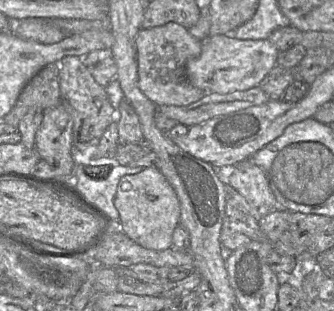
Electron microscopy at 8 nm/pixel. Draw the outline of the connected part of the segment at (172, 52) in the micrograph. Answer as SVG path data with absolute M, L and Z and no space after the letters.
M170 22L163 26L141 28L135 38L138 87L156 106L187 106L205 94L187 79L186 65L200 55L203 42L190 35L183 26Z

